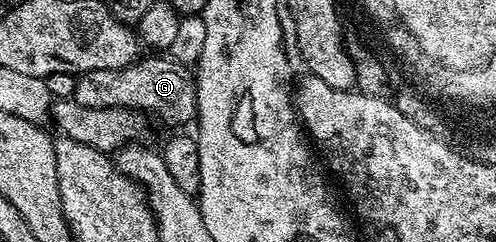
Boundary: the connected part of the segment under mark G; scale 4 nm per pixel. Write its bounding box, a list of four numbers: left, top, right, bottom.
[74,55,196,125]

